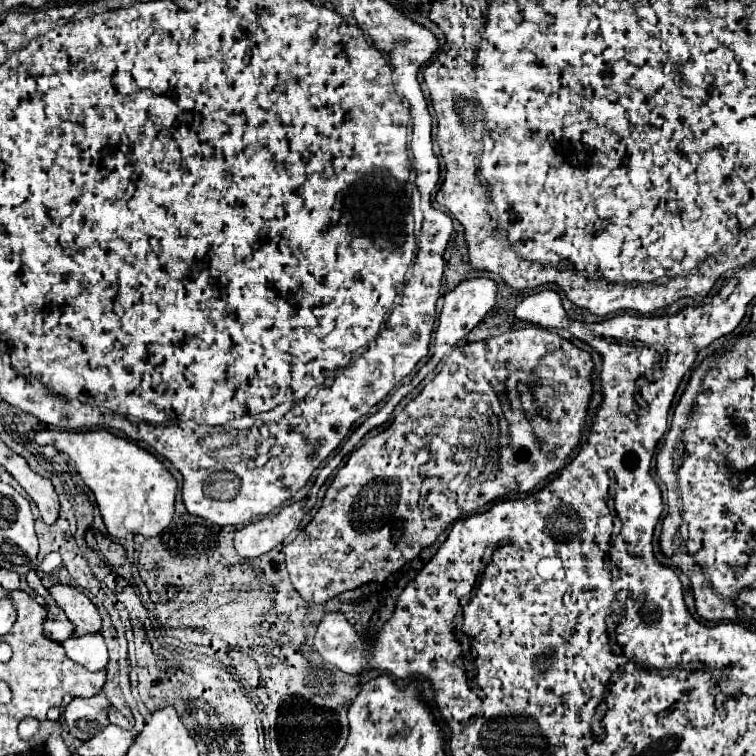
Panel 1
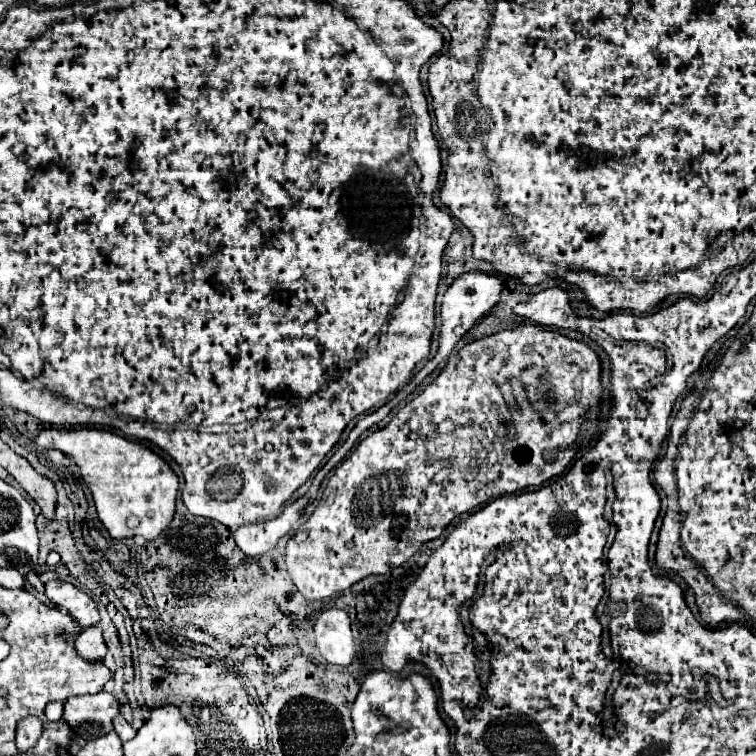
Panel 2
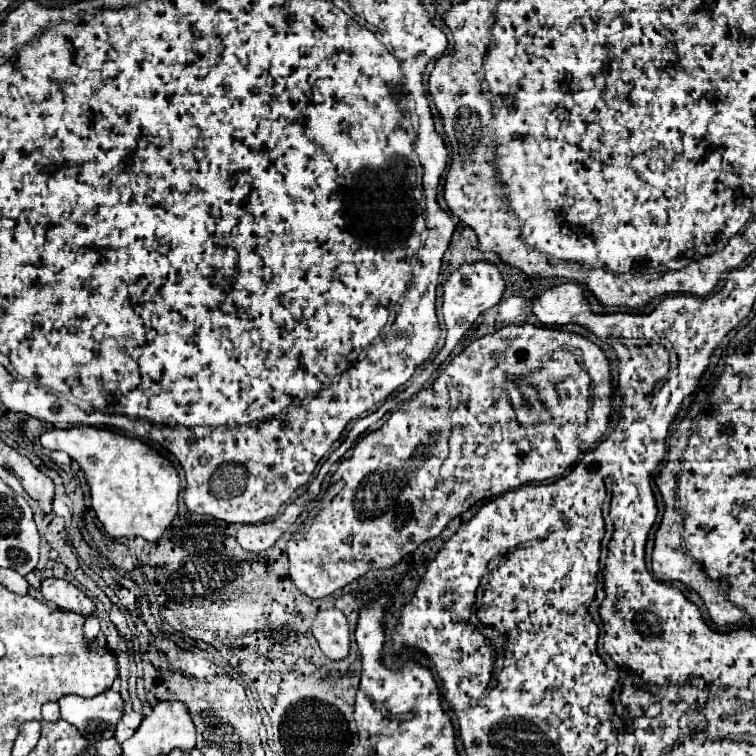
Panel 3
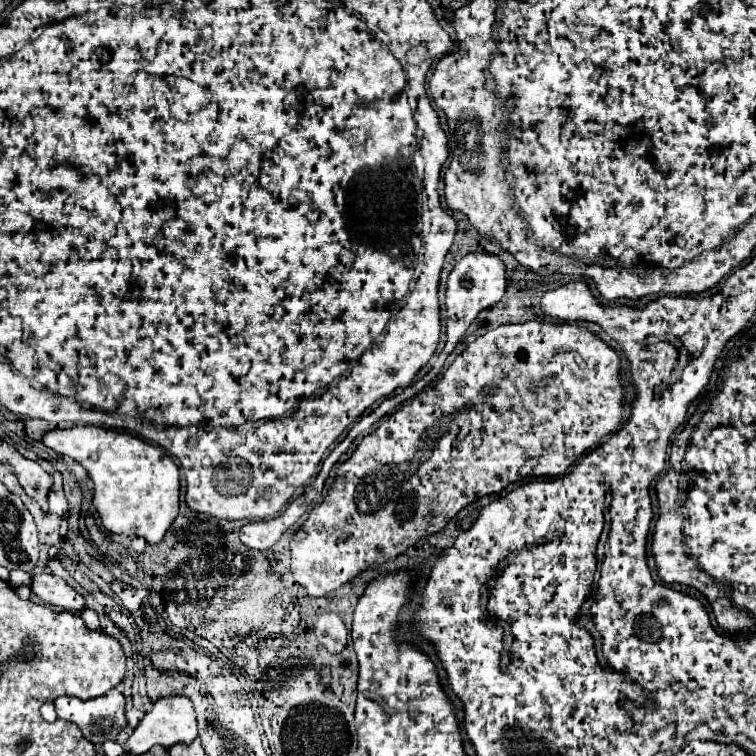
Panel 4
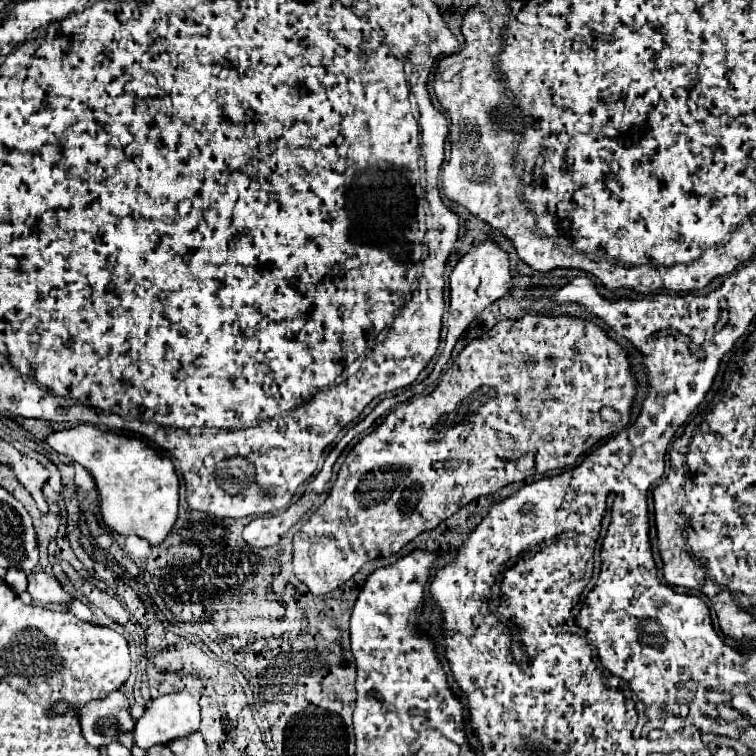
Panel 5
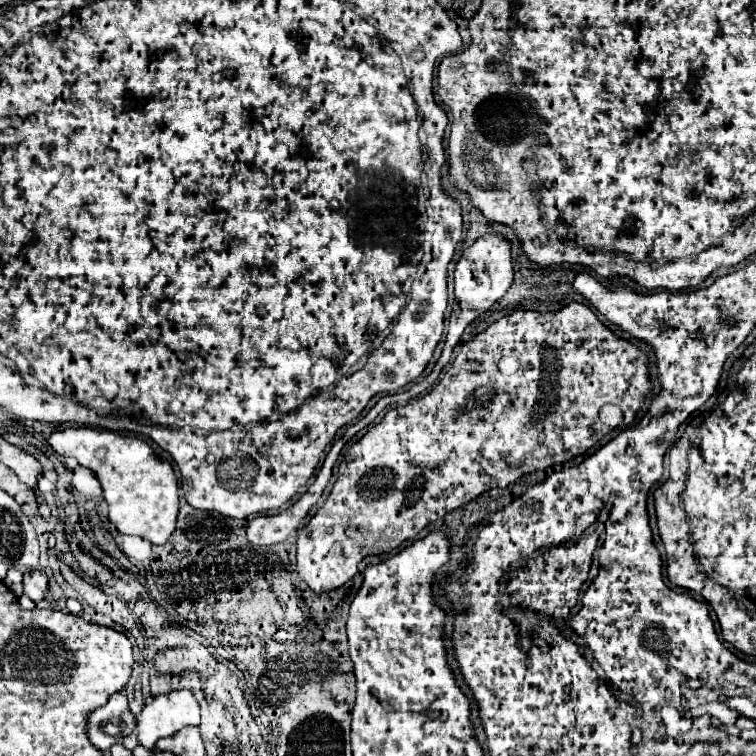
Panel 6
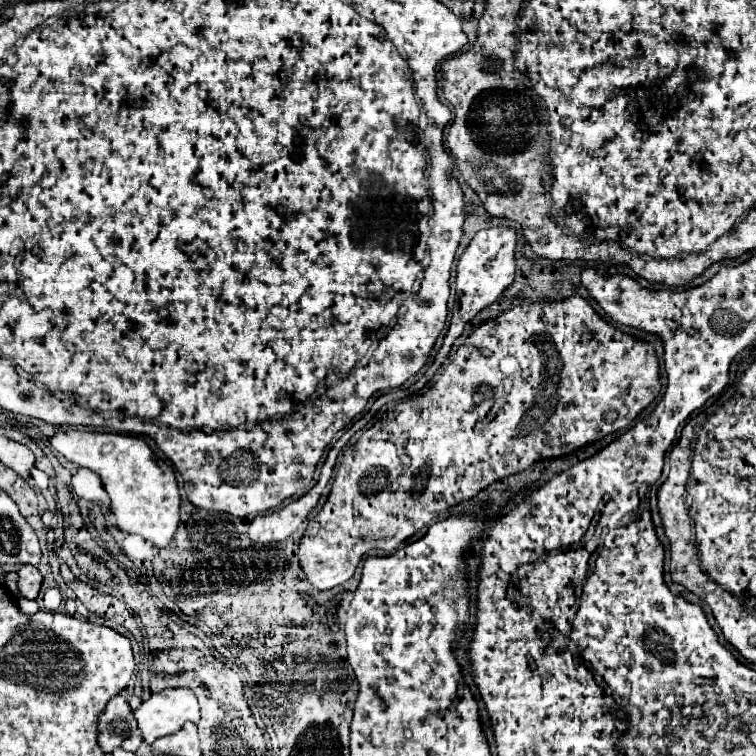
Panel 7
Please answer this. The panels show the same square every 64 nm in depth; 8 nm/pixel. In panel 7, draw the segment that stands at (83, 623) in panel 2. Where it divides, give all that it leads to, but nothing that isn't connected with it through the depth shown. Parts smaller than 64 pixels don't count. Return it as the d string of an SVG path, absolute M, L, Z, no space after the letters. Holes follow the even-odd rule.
M22 566L18 572L20 580L18 580L18 588L20 588L20 596L28 598L28 600L36 600L40 586L42 586L42 574L38 568L34 566Z

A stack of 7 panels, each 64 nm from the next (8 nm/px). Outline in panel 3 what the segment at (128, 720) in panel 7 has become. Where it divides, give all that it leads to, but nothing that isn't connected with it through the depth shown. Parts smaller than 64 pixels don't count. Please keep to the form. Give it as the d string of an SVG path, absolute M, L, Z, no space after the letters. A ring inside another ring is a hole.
M106 690L94 698L66 696L58 700L62 720L74 724L78 732L90 742L112 738L116 722L122 718L122 698L114 690Z

